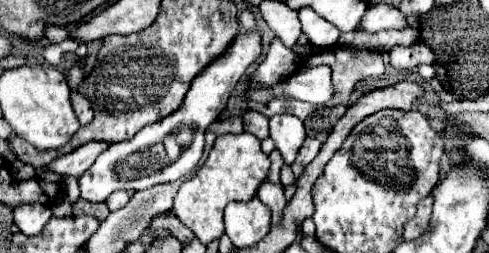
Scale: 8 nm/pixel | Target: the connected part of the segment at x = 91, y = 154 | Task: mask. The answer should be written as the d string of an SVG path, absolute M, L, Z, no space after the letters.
M87 142L85 146L81 146L79 150L73 150L71 154L65 154L65 156L59 156L55 158L51 164L47 164L45 168L49 172L55 172L59 176L73 176L73 178L79 178L83 176L83 172L95 162L95 158L105 150L109 148L109 144L103 144L103 142Z

